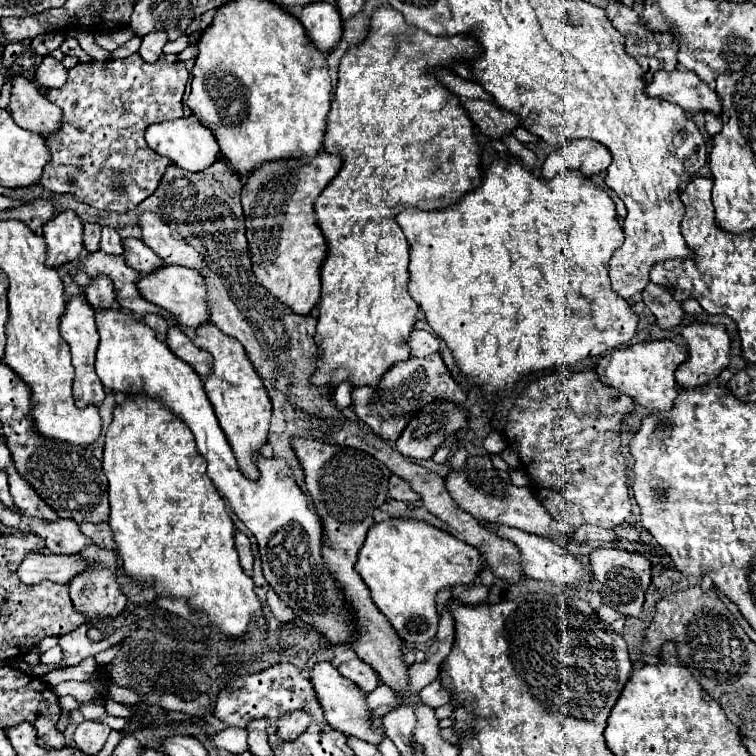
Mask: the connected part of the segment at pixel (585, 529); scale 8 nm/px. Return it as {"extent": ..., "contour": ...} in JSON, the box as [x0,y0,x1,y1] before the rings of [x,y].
{"extent":[573,526,615,544],"contour":[[[581,526],[573,530],[573,538],[575,542],[583,544],[583,542],[597,542],[597,544],[607,544],[611,540],[615,540],[615,532],[613,530],[603,530],[597,526]]]}

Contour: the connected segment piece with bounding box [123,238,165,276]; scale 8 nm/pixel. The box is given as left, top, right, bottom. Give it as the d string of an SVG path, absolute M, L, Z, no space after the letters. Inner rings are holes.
M127 238L127 240L123 240L123 248L125 248L123 256L125 256L127 264L129 264L131 268L135 268L137 272L141 272L143 276L147 276L147 274L159 270L161 266L165 266L165 262L163 262L157 254L153 254L153 252L151 252L141 240L137 240L137 238Z

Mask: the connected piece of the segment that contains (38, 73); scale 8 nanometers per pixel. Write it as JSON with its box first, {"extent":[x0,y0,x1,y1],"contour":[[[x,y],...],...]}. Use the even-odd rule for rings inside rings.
{"extent":[33,56,67,90],"contour":[[[45,56],[43,62],[35,68],[35,74],[33,74],[33,80],[39,88],[45,88],[45,90],[51,90],[51,88],[61,88],[67,80],[67,68],[57,62],[55,58],[51,56]]]}

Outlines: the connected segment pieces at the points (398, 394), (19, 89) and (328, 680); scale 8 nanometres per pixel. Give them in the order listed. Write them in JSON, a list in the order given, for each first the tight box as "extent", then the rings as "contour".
[{"extent":[351,352,467,442],"contour":[[[439,352],[427,356],[427,358],[417,358],[417,360],[405,360],[405,362],[397,362],[395,366],[391,366],[383,378],[381,378],[381,386],[355,386],[351,392],[353,398],[353,410],[357,414],[357,418],[367,424],[377,436],[381,436],[383,440],[395,442],[401,432],[405,430],[405,426],[409,424],[409,420],[423,410],[425,404],[437,402],[437,400],[449,400],[455,404],[463,404],[467,394],[461,390],[461,386],[451,378],[449,370],[445,368]]]},{"extent":[9,76,63,136],"contour":[[[11,76],[11,80],[13,94],[9,110],[15,124],[41,136],[57,134],[63,124],[61,108],[49,102],[29,78]]]},{"extent":[311,662,385,744],"contour":[[[319,662],[311,670],[311,682],[313,682],[313,688],[317,692],[319,704],[323,706],[325,720],[329,722],[331,728],[335,728],[337,732],[343,732],[345,736],[355,736],[359,740],[365,740],[369,744],[379,744],[385,738],[383,728],[373,728],[371,726],[371,722],[373,722],[375,716],[367,708],[367,702],[365,702],[367,694],[361,688],[357,688],[355,682],[351,682],[345,676],[341,676],[335,666],[331,666],[329,662]]]}]

